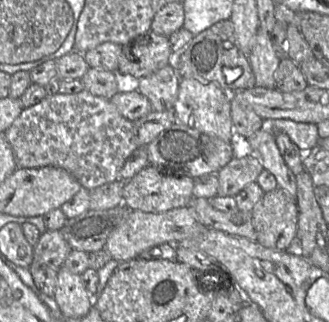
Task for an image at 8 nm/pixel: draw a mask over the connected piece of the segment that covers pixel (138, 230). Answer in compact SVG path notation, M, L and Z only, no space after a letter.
M191 207L174 208L160 213L130 210L126 219L109 234L104 249L112 259L126 262L139 257L142 252L153 246L163 243L177 246L183 240L201 236L207 229L209 228L196 219Z

